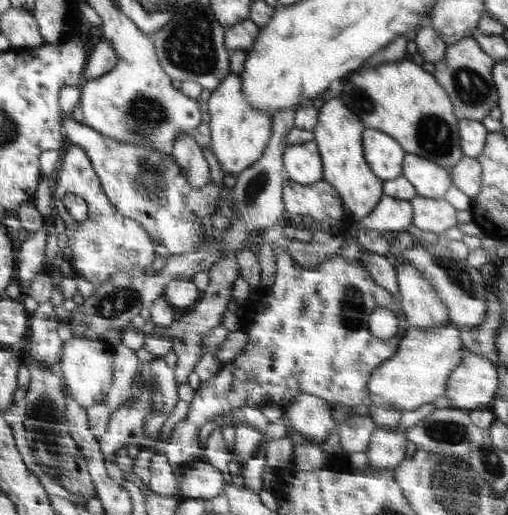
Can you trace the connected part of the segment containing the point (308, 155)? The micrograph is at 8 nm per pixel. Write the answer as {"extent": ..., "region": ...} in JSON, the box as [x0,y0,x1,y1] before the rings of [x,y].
{"extent":[282,140,324,185],"region":[[[314,140],[286,147],[282,159],[289,179],[299,184],[312,185],[324,178],[323,156]]]}

